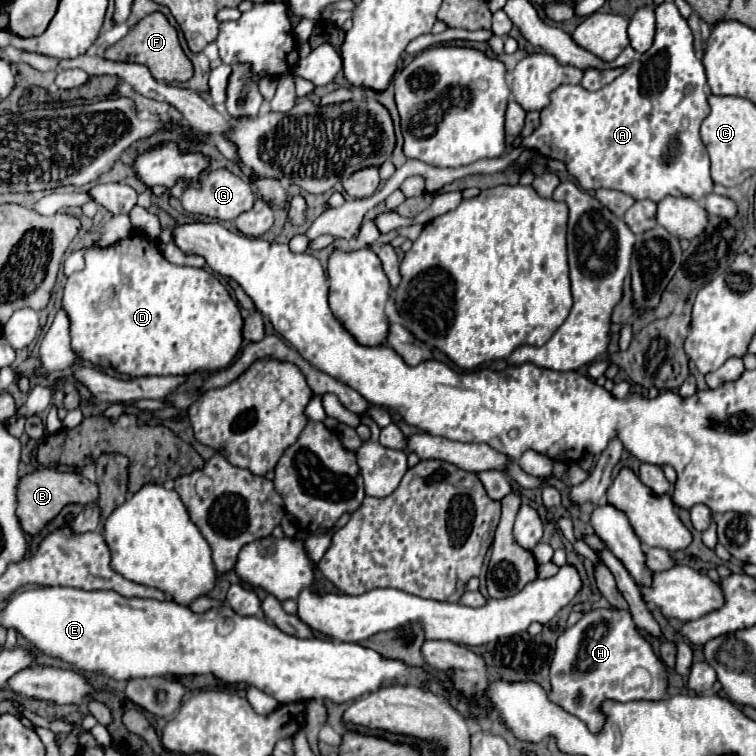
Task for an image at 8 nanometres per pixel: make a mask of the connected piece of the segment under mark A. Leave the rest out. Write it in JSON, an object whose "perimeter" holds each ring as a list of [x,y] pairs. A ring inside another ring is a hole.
{"perimeter":[[[673,1],[655,7],[655,21],[655,43],[647,51],[647,57],[635,59],[613,83],[599,91],[591,93],[581,85],[561,85],[555,89],[549,95],[549,105],[541,109],[539,127],[523,139],[523,147],[533,149],[547,159],[563,161],[567,171],[585,191],[597,191],[601,187],[615,189],[633,199],[651,199],[655,203],[667,195],[703,201],[707,193],[713,193],[709,157],[699,133],[703,117],[707,117],[709,97],[705,69],[695,57],[691,29]]]}

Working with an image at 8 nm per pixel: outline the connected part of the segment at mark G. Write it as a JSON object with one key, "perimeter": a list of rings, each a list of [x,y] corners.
{"perimeter":[[[217,169],[203,177],[201,189],[187,187],[181,197],[181,205],[189,213],[229,221],[255,205],[255,191],[229,169]]]}

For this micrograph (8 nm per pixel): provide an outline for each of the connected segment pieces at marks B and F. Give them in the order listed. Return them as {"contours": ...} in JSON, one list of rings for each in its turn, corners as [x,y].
{"contours":[[[[37,469],[31,475],[25,475],[19,481],[19,509],[17,515],[21,519],[21,527],[25,533],[29,535],[39,535],[41,529],[53,521],[57,517],[57,513],[61,513],[61,509],[65,505],[71,503],[79,503],[79,505],[87,505],[91,501],[97,501],[99,491],[97,485],[87,481],[83,475],[79,473],[61,473],[55,469]]],[[[151,13],[145,19],[141,19],[133,29],[129,29],[129,33],[121,41],[117,41],[105,51],[105,57],[109,61],[127,61],[127,63],[147,65],[151,75],[157,81],[165,81],[165,83],[173,83],[173,81],[183,83],[193,77],[193,65],[181,49],[177,31],[169,25],[163,13]]]]}

